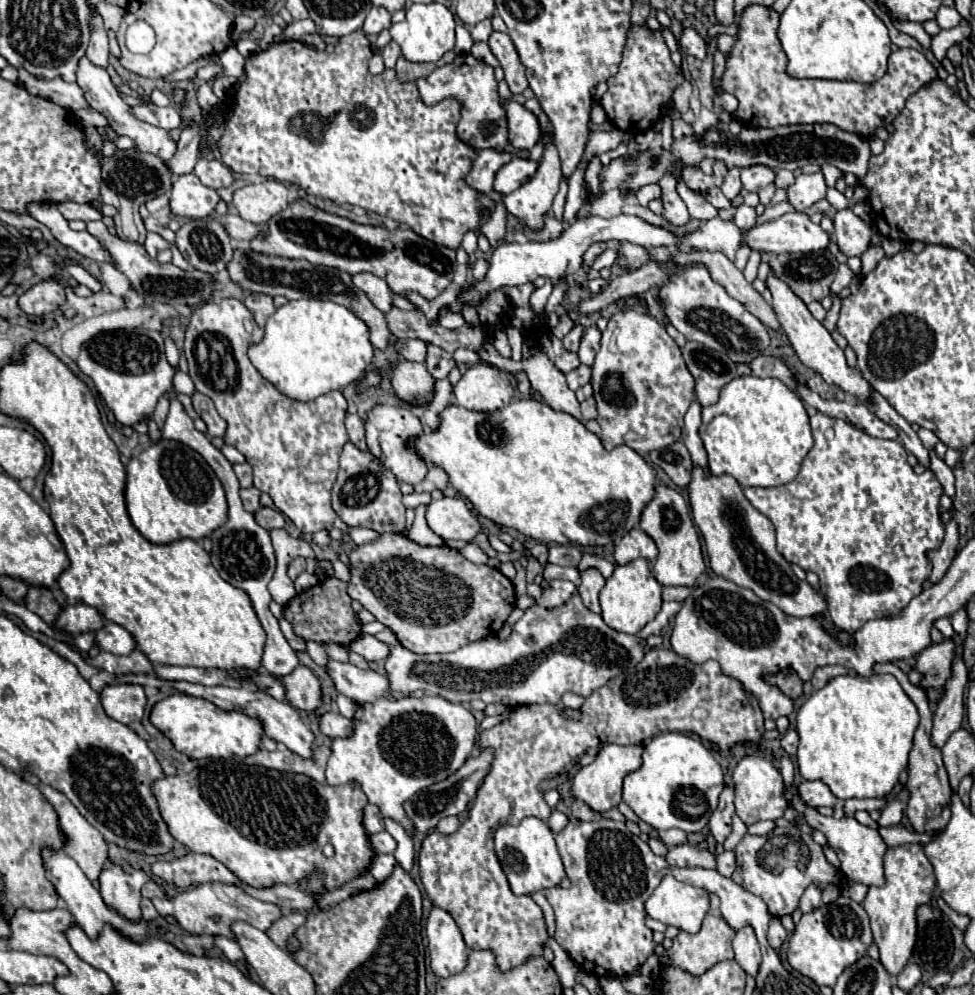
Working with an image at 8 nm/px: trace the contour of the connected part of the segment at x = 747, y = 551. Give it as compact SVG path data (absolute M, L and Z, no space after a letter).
M693 465L687 491L691 515L705 539L709 565L715 575L751 589L759 599L775 603L793 617L811 617L827 611L827 599L807 581L799 581L791 565L777 553L773 523L751 507L741 485L731 475L713 475L709 469Z

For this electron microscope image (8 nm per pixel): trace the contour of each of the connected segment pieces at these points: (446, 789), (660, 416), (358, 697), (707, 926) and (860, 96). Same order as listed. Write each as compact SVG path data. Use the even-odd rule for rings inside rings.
M483 749L479 755L475 757L469 757L465 761L465 765L455 771L453 775L449 775L445 781L441 783L435 783L419 793L415 793L407 803L405 803L405 811L407 815L415 821L415 827L419 833L431 833L439 819L443 817L449 817L449 815L461 815L469 809L469 805L473 803L475 795L477 795L477 789L481 787L483 779L487 777L489 769L491 769L491 761L493 761L493 749Z
M627 309L627 311L615 313L609 319L607 329L603 331L603 337L601 337L601 349L593 363L591 385L593 385L593 397L597 401L597 409L599 409L597 421L601 425L601 441L607 451L619 445L629 445L631 449L643 455L653 449L667 447L681 439L683 415L691 399L695 397L695 379L687 371L681 357L681 349L669 337L669 333L665 331L665 325L655 321L651 315L635 309Z
M329 659L329 677L333 679L339 693L355 699L361 705L373 703L377 699L389 699L389 701L397 699L385 675L357 669L351 663L339 663Z
M707 913L699 933L691 935L679 931L679 935L673 939L673 947L667 951L667 957L671 965L683 967L691 975L701 975L715 963L733 959L733 937L735 931L723 917Z
M749 5L743 11L743 19L737 33L737 43L731 49L731 57L727 59L727 67L721 79L721 85L727 93L739 99L739 109L733 113L747 127L781 127L795 123L833 123L845 131L869 137L877 127L887 127L897 113L903 109L907 97L917 93L925 83L937 77L935 67L925 59L921 51L915 49L895 49L889 55L887 73L875 83L847 83L847 81L823 81L823 79L791 79L785 73L787 57L783 55L779 37L775 35L775 27L779 25L779 13L771 11L763 5Z

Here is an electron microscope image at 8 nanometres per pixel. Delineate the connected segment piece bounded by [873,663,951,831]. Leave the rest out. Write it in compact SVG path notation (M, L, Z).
M875 663L873 665L875 673L891 673L893 677L897 677L897 681L901 683L903 691L907 693L907 697L915 703L917 711L919 711L919 725L913 737L913 749L909 753L909 781L907 781L907 793L909 793L909 801L907 801L907 817L909 823L913 825L915 831L941 831L943 827L947 827L949 817L951 817L951 809L949 809L949 795L951 795L951 785L947 779L947 771L943 767L943 759L941 759L941 751L931 751L931 723L933 723L933 709L925 697L925 693L915 687L907 675L895 665L895 663Z

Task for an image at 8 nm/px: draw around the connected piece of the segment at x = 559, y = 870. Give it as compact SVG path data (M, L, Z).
M527 817L519 825L501 825L497 827L493 841L495 841L495 855L515 895L529 895L545 887L555 887L565 877L565 869L559 851L555 847L553 833L545 821L537 817Z

